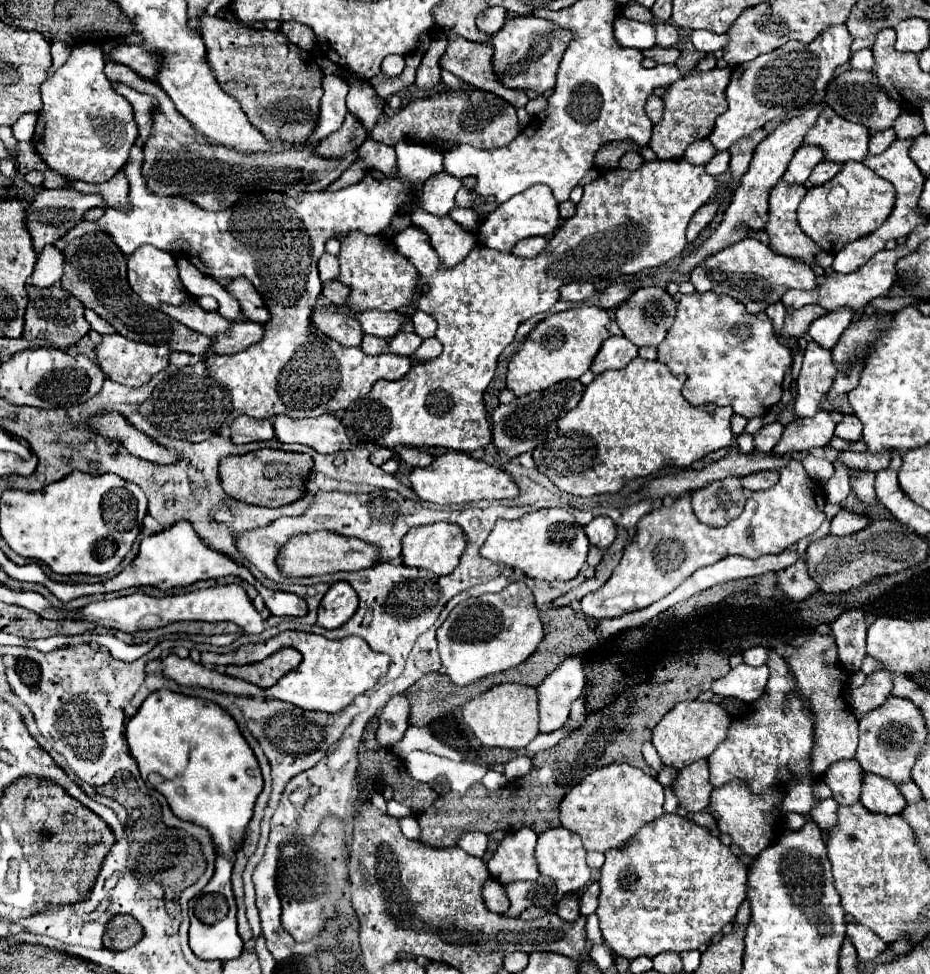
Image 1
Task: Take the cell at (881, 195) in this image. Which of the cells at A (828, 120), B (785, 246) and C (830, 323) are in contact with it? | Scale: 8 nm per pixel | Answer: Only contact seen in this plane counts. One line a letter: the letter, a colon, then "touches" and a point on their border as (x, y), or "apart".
A: touches (853, 160)
B: touches (801, 227)
C: apart

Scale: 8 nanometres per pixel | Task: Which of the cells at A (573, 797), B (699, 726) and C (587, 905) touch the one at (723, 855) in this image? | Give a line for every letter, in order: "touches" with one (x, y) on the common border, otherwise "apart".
A: touches (635, 834)
B: apart
C: touches (599, 894)

